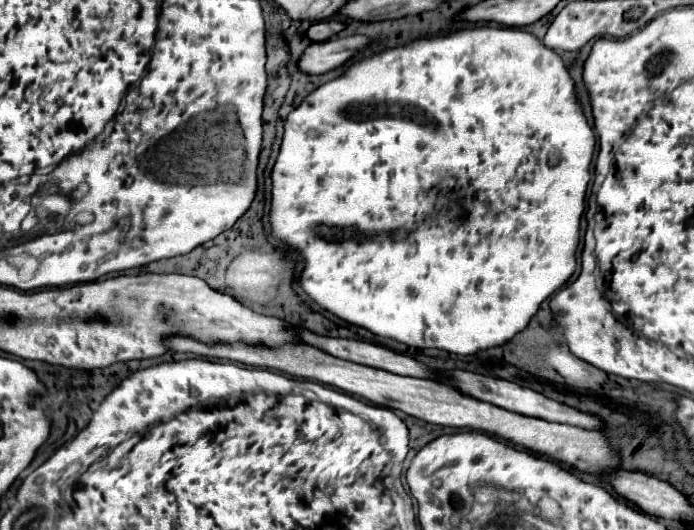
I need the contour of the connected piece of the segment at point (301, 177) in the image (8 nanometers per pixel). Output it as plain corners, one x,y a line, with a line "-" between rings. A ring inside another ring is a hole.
479,26
461,28
443,36
425,36
355,62
339,78
315,88
287,116
281,148
271,170
271,236
279,240
287,252
301,256
303,270
299,272
297,284
313,302
339,320
365,328
375,336
393,338
411,348
439,348
459,356
473,356
481,350
503,346
515,334
525,330
541,304
573,276
577,268
575,252
579,246
579,222
585,210
593,150
595,134
583,114
573,78
561,56
543,46
531,32
-
551,154
559,156
555,166
549,166
-
465,188
468,195
465,200
458,203
448,199
447,196
453,196
449,193
457,190
455,196
459,200
-
413,208
414,214
427,211
429,219
417,216
417,220
413,220
-
449,211
454,217
444,215

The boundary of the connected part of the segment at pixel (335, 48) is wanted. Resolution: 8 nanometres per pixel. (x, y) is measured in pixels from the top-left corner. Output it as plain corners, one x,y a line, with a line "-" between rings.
349,36
349,38
333,38
327,42
313,42
301,54
297,66
303,74
323,74
329,72
345,60
349,60
357,50
367,46
369,38
365,36

